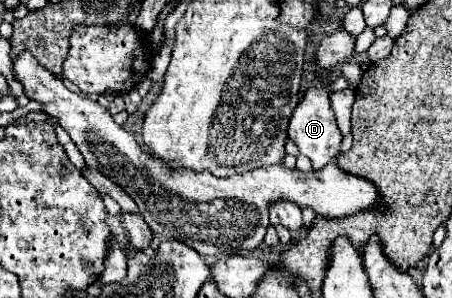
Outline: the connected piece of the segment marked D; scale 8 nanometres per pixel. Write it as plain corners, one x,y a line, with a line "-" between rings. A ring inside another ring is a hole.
309,89
303,97
303,101
297,105
297,109
293,111
293,117
289,121
289,139
293,139
299,147
299,151
311,159
313,169
321,169
325,167
329,161
333,161
339,155
339,147
341,147
341,131
335,123
335,115
333,109
329,105
329,93
327,89

